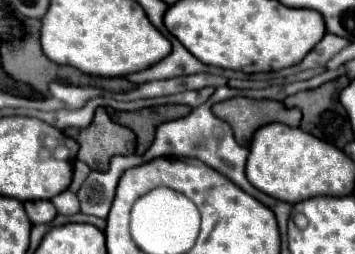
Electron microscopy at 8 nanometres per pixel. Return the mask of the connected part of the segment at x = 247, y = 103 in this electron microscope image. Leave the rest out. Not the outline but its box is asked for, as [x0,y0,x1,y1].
[212,97,302,147]

